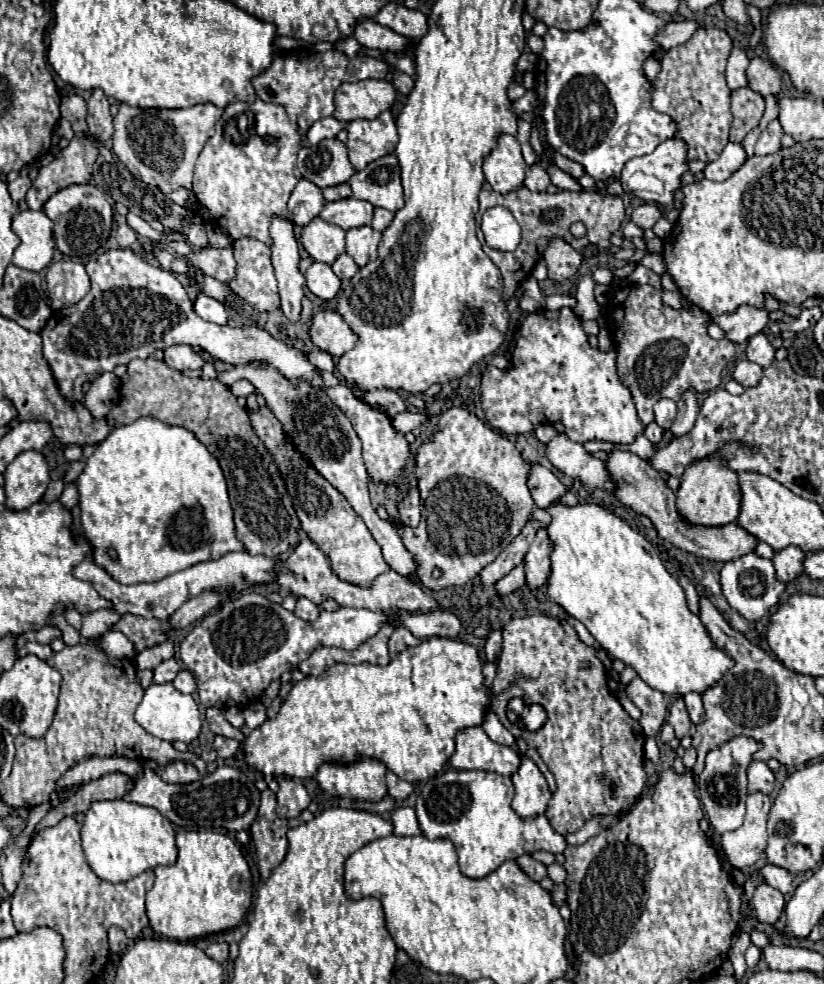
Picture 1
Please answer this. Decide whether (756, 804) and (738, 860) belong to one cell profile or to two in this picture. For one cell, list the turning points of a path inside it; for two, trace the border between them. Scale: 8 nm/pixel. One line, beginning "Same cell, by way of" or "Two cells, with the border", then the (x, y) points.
Same cell, by way of (747, 827)

